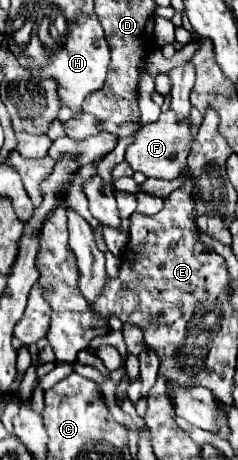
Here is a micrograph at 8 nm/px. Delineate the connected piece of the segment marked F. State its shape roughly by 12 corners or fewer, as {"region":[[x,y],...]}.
{"region":[[174,112],[144,124],[126,162],[148,178],[178,178],[190,126]]}

